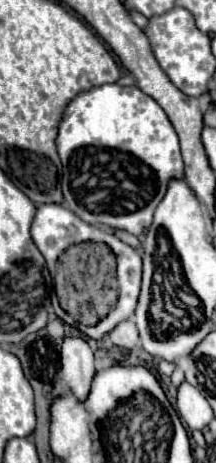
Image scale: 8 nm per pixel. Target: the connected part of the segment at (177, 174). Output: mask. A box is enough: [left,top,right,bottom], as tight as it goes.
[57,83,183,235]

